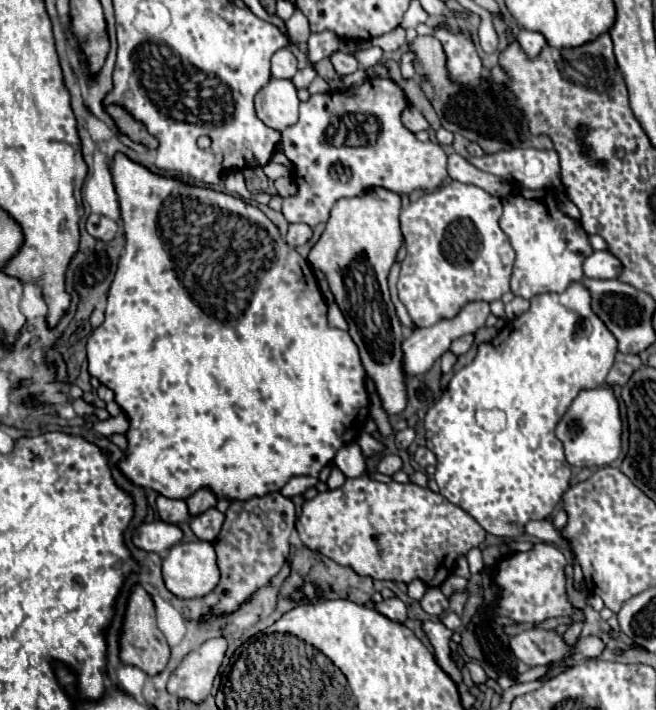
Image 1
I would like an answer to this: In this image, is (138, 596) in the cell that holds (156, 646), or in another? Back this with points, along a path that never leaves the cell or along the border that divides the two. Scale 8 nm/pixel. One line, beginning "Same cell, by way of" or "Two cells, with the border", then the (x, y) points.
Same cell, by way of (155, 645)

